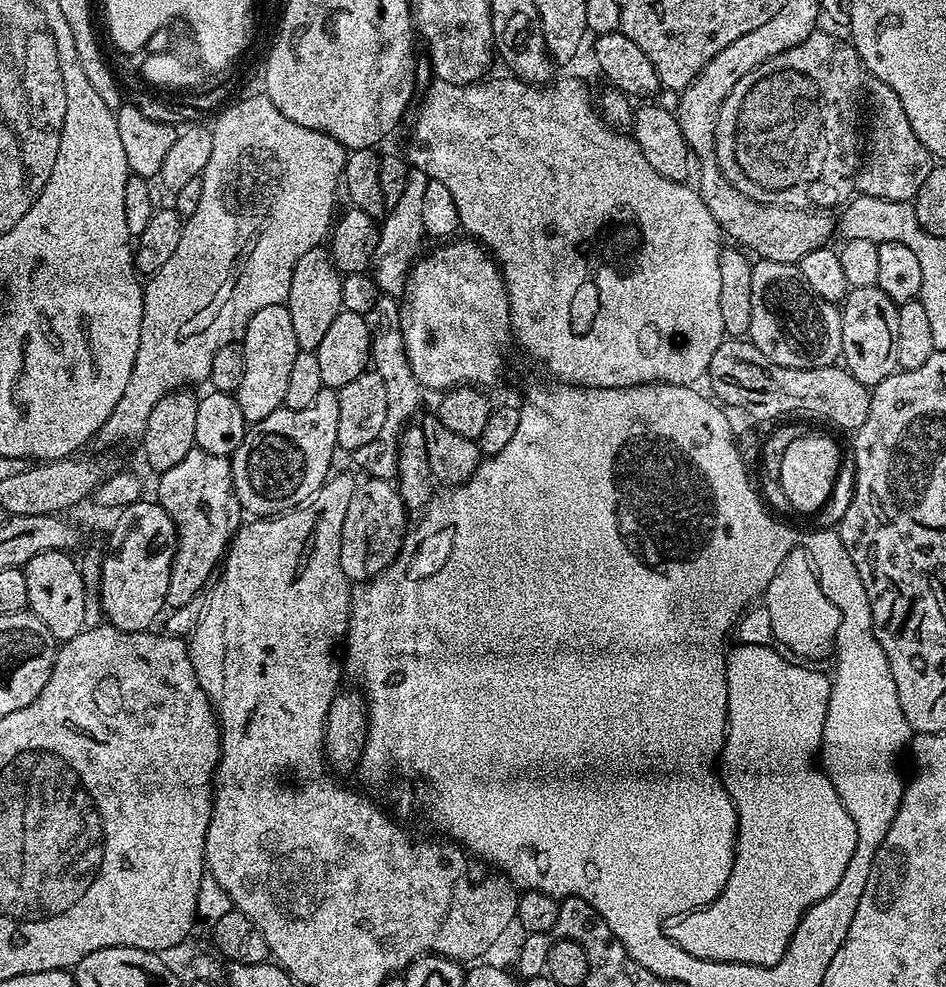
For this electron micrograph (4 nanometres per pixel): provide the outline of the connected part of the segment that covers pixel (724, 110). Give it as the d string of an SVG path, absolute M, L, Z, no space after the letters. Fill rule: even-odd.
M817 30L813 32L811 36L808 36L798 46L794 46L793 48L786 50L782 54L778 54L777 56L770 56L766 63L758 65L754 71L752 71L750 74L746 74L738 83L736 83L736 85L730 90L730 94L726 99L724 99L722 106L720 107L720 113L718 114L718 118L716 119L715 157L716 163L719 164L720 168L724 172L724 177L726 177L726 179L730 181L732 185L739 190L739 192L746 194L751 198L751 200L756 200L760 204L780 204L781 206L783 206L783 208L806 208L812 210L832 210L832 207L834 207L835 204L841 203L840 205L843 205L845 201L847 201L849 197L853 195L854 185L856 182L856 174L858 171L858 156L856 160L856 123L858 123L860 120L860 96L862 100L862 85L865 83L865 80L865 69L861 65L860 56L858 55L858 53L856 53L856 49L852 47L851 43L844 41L843 44L842 41L835 40L835 38L832 36L827 36L827 34L823 32L823 30Z

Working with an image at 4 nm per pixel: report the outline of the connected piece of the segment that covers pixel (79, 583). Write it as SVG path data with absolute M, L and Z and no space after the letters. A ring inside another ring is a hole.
M57 550L34 554L30 562L23 566L26 574L26 594L28 595L28 608L32 615L37 616L54 634L57 642L74 638L85 629L83 618L90 592L84 587L81 565L72 561L67 551Z

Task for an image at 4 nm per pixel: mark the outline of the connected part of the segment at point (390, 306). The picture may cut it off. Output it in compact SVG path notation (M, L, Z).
M378 302L365 316L365 320L371 330L370 364L373 371L382 378L382 382L386 383L386 420L382 422L382 430L378 430L378 438L356 451L354 460L368 471L369 477L392 478L396 475L396 445L400 442L400 434L405 425L415 417L413 414L418 408L422 389L414 378L409 359L406 358L399 305L394 302Z

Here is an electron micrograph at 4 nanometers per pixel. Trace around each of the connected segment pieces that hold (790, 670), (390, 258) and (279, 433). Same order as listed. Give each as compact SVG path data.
M737 643L735 647L724 662L728 730L718 761L724 789L736 805L734 866L717 900L681 915L675 923L665 923L664 934L694 958L769 968L782 962L806 910L842 882L842 874L846 874L846 866L858 846L858 830L854 830L854 818L846 814L846 806L842 806L822 767L822 730L832 689L829 673L797 662L783 651L775 652L775 647L766 644Z
M412 168L408 173L406 188L402 191L402 198L399 199L396 206L387 209L386 215L379 225L380 241L372 259L372 268L377 289L383 295L384 292L388 295L385 297L396 298L403 293L404 284L408 281L408 273L421 251L421 249L419 250L420 239L425 239L426 236L422 222L422 198L425 197L428 180L425 172Z
M325 387L310 406L281 406L270 418L262 418L262 422L251 425L242 438L242 446L230 457L232 481L241 509L249 517L267 518L305 504L333 471L332 455L338 452L337 434L338 392Z

